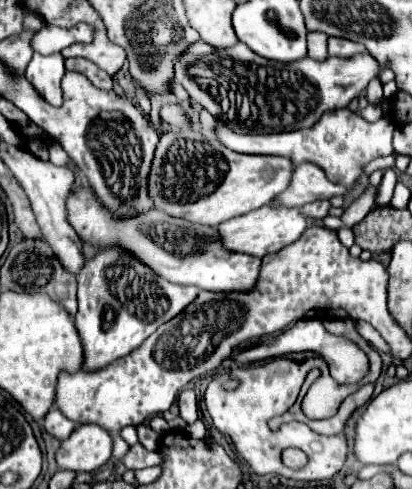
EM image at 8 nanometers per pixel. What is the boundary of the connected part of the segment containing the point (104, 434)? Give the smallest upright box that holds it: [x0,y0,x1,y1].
[56,425,112,473]

